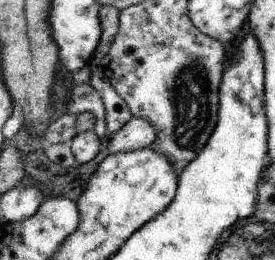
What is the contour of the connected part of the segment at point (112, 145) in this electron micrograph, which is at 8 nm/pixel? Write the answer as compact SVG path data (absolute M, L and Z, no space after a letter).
M132 116L125 126L112 135L107 149L111 154L141 150L141 148L151 147L155 138L155 128L153 124L149 124L149 120Z

